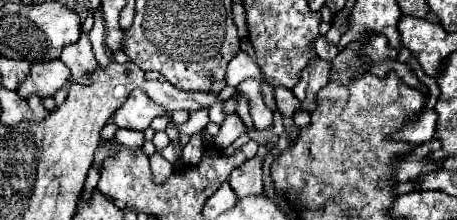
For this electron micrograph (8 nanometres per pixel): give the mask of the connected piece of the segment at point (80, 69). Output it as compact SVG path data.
M81 29L81 37L79 37L77 45L65 45L65 49L61 51L61 57L59 59L69 67L71 81L89 85L87 73L97 67L97 59L93 55L93 49L91 49L91 41L89 41L87 31Z

